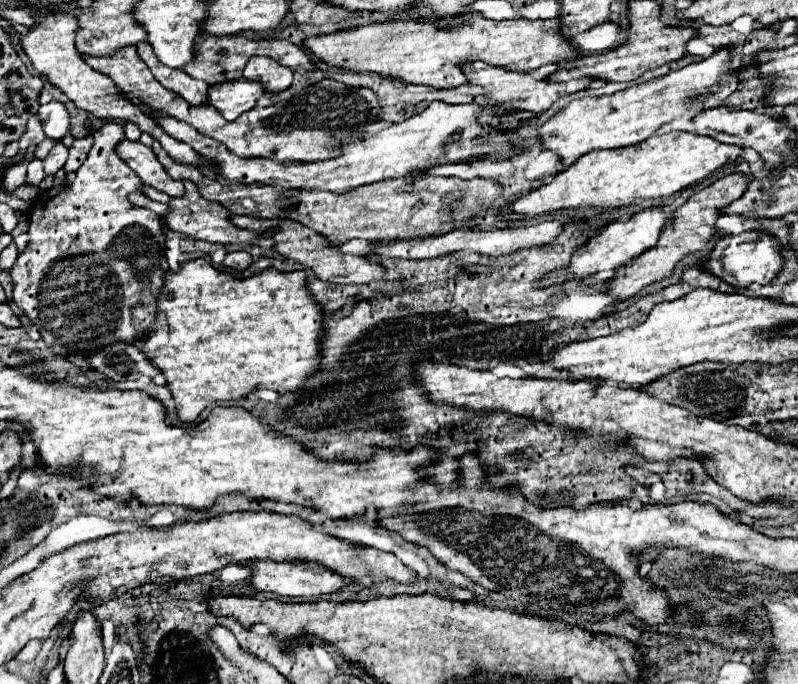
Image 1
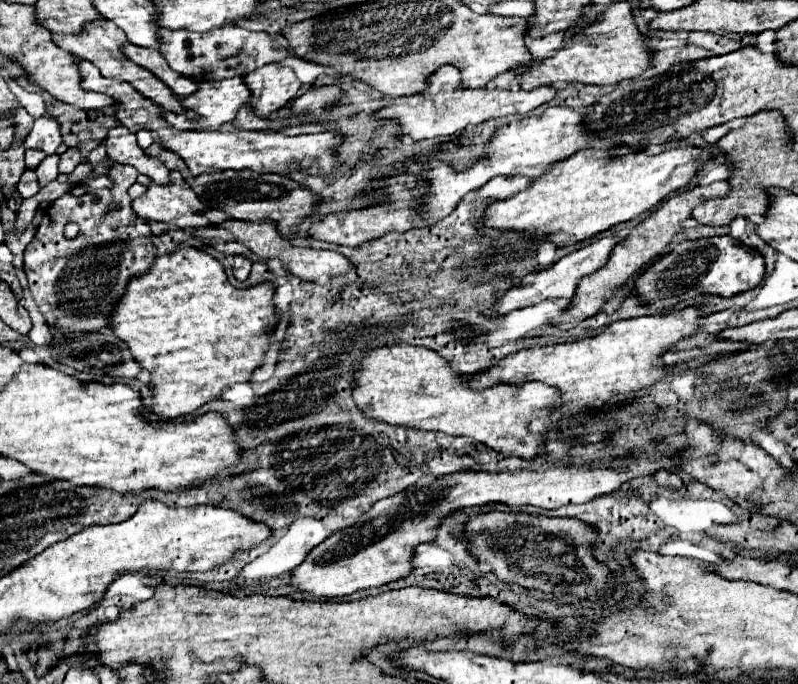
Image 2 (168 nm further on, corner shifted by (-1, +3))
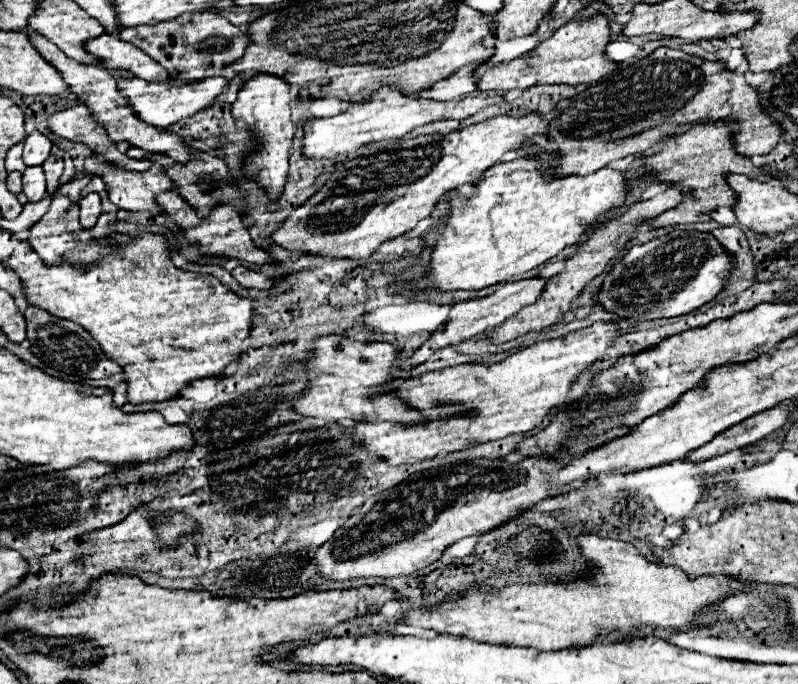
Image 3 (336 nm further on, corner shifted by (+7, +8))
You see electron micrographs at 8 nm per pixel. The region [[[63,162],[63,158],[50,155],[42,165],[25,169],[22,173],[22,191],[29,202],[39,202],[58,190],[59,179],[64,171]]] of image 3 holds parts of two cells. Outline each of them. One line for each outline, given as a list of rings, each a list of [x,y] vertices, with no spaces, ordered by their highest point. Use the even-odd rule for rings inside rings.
[[[50,155],[43,162],[42,168],[46,177],[46,195],[52,195],[60,186],[59,179],[63,174],[64,163],[63,158]]]
[[[42,165],[28,167],[22,173],[22,191],[29,202],[39,202],[46,197],[46,177]]]

